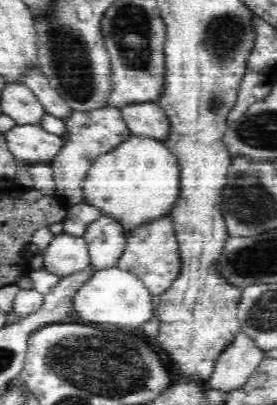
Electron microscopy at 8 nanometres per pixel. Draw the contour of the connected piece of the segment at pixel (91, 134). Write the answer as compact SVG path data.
M107 106L88 112L75 111L67 119L67 136L63 138L63 148L50 161L55 177L54 196L63 204L70 207L84 202L82 198L82 180L86 177L92 162L102 154L115 150L121 143L129 139L132 132L127 127L122 113L116 107Z

